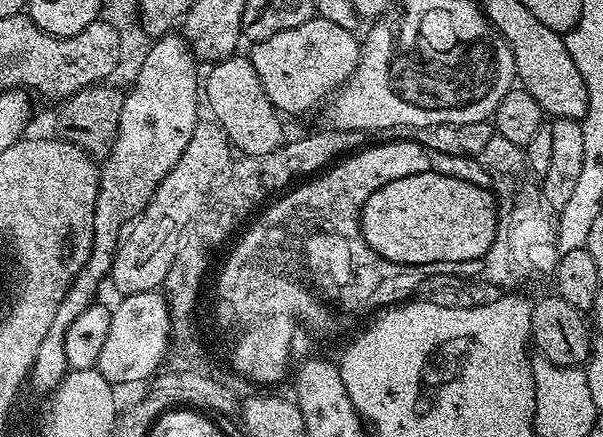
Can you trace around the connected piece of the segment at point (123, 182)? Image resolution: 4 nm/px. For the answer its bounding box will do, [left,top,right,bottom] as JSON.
[30,34,201,389]

